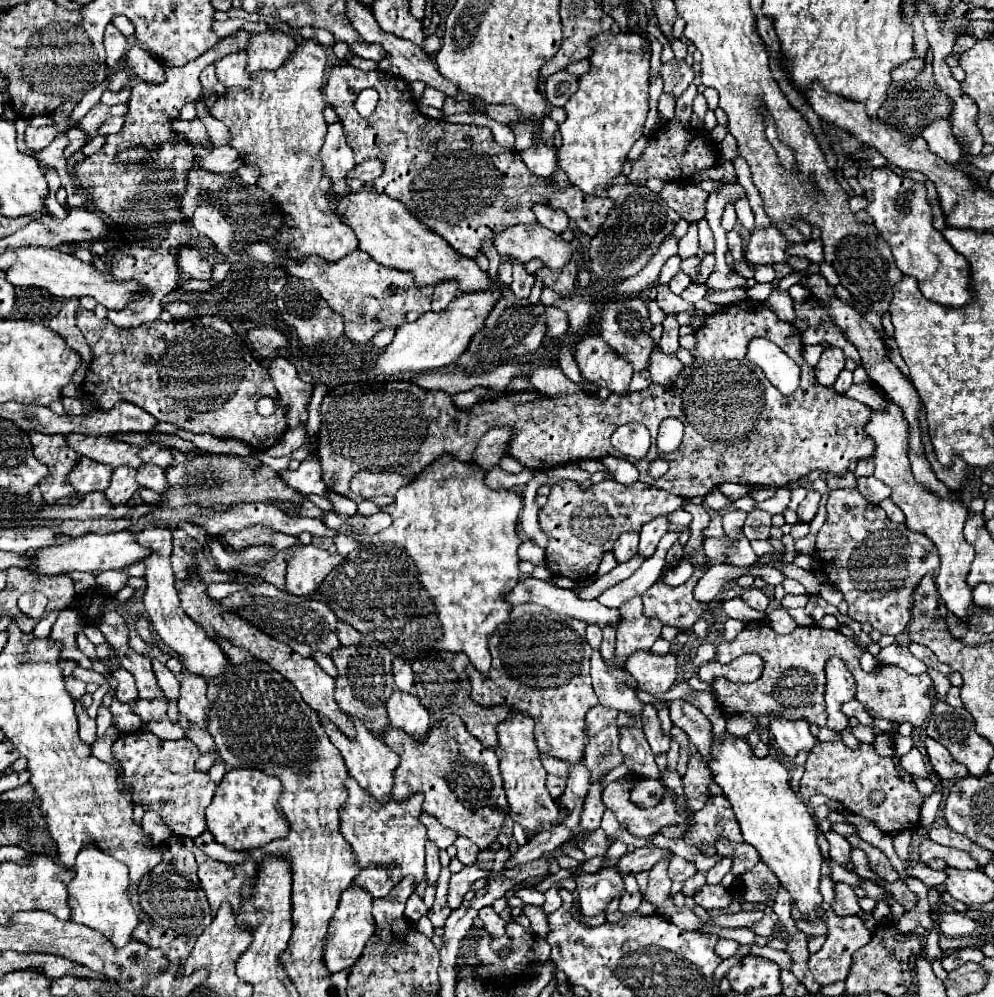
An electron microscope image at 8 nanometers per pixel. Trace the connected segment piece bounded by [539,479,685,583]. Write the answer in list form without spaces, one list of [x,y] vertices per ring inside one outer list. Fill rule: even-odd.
[[[605,479],[589,489],[581,489],[575,481],[559,481],[551,487],[547,505],[539,509],[541,529],[547,533],[547,569],[553,575],[569,577],[577,583],[595,575],[599,561],[611,551],[613,543],[625,531],[641,531],[641,527],[659,517],[677,511],[685,503],[683,497],[663,493],[647,483],[621,485],[613,479]]]

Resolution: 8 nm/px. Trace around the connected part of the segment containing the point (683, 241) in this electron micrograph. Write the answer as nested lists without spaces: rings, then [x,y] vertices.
[[[697,223],[689,225],[689,231],[679,239],[679,249],[681,249],[681,257],[689,257],[695,255],[699,249],[699,237],[697,237]]]

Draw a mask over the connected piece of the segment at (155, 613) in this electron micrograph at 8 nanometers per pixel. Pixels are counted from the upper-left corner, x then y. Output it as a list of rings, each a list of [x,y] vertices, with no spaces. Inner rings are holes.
[[[149,523],[149,525],[145,525],[143,531],[137,533],[137,541],[143,547],[149,547],[153,551],[145,559],[145,565],[147,565],[147,573],[145,573],[147,589],[145,589],[145,597],[143,597],[143,603],[145,603],[145,609],[149,613],[149,619],[153,623],[153,629],[163,639],[163,643],[167,643],[167,647],[183,661],[183,667],[189,673],[199,675],[205,681],[211,681],[211,677],[219,677],[223,671],[229,669],[227,655],[221,651],[221,647],[213,639],[209,639],[205,635],[205,631],[201,627],[197,627],[191,621],[191,617],[187,617],[187,613],[181,609],[179,595],[177,595],[177,591],[173,587],[175,575],[171,571],[171,561],[169,561],[169,555],[171,555],[171,529],[167,525]]]

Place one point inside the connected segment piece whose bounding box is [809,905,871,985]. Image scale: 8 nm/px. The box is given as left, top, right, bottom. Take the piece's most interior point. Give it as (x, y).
(830, 964)

